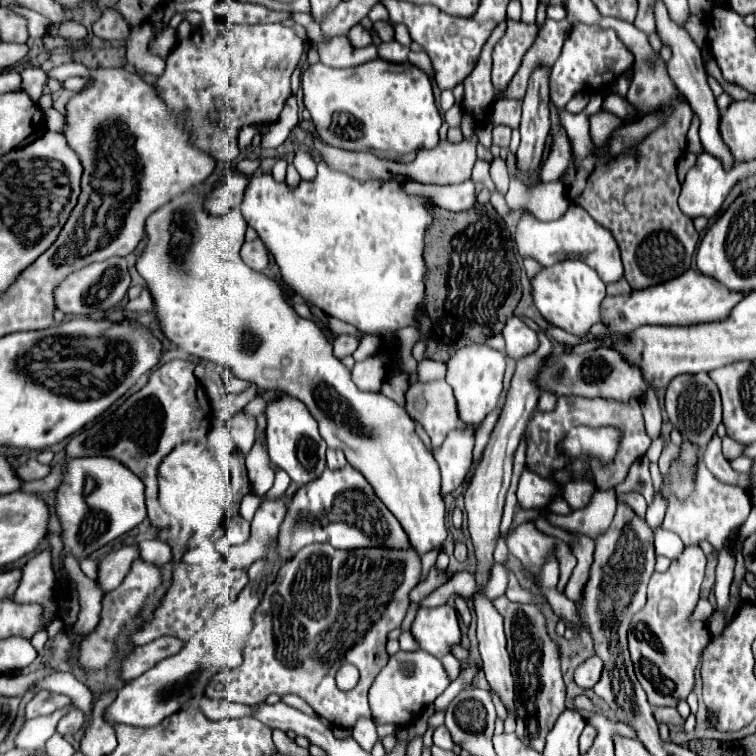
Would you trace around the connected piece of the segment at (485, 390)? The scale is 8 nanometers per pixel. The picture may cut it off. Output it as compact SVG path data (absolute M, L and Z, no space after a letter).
M470 344L468 348L460 348L448 360L446 382L454 388L454 396L458 402L460 420L466 424L482 424L484 418L496 410L500 394L504 390L502 380L506 372L506 356L486 344Z

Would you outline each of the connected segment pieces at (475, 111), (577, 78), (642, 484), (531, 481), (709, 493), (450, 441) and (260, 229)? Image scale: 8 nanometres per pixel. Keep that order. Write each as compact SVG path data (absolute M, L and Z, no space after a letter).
M501 22L493 30L490 38L484 45L484 52L480 54L480 60L476 68L463 81L464 102L462 108L468 112L476 122L480 122L488 112L494 102L494 88L490 82L490 70L492 70L492 52L495 45L505 32L505 22Z
M576 22L564 42L562 54L556 60L552 72L550 72L550 98L556 104L556 108L564 108L574 94L584 90L606 90L610 84L628 68L634 64L634 56L600 56L600 50L610 48L624 48L624 42L618 38L618 34L612 28L600 28L600 26L588 26L582 22Z
M643 456L636 460L628 472L624 482L615 487L616 493L627 493L629 490L640 490L648 504L654 500L654 488L649 471L650 460Z
M524 470L520 476L520 482L518 482L518 490L516 490L518 506L522 510L546 506L556 492L558 492L558 488L552 482L536 476L534 472Z
M700 462L698 474L696 474L696 492L684 500L670 500L668 502L668 510L666 510L666 518L662 522L662 526L670 532L676 532L682 542L688 544L698 544L700 540L708 540L716 550L720 550L724 546L724 540L728 538L730 530L740 526L748 514L750 514L750 498L746 494L746 490L738 488L738 486L728 486L722 484L720 480L716 480L712 476L712 472L704 466L704 462Z
M456 428L448 434L440 448L432 450L442 470L442 496L452 494L462 484L472 464L472 448L474 432L464 432L464 428Z
M324 160L318 162L318 174L314 180L300 180L300 184L296 188L290 188L286 182L276 182L272 178L272 174L262 174L262 176L256 176L250 180L250 186L248 186L248 192L240 204L240 212L244 216L244 220L248 222L248 226L252 226L258 236L264 240L264 244L268 246L270 254L274 256L276 264L280 266L280 272L282 272L282 280L294 288L306 302L312 302L314 306L322 308L326 314L332 314L334 318L338 320L344 320L348 324L354 324L358 330L362 332L370 332L370 334L378 334L382 336L382 342L384 342L384 348L390 348L390 352L396 350L396 332L406 328L406 326L418 326L418 312L422 308L422 302L424 302L424 278L426 278L426 272L428 272L428 266L424 262L424 236L426 236L426 230L428 226L434 222L434 214L432 214L432 208L434 208L434 202L428 198L428 196L422 196L422 194L408 194L404 190L404 182L400 180L394 180L394 178L388 178L388 180L382 180L382 178L370 178L366 182L360 182L344 172L338 172L338 170L332 170Z

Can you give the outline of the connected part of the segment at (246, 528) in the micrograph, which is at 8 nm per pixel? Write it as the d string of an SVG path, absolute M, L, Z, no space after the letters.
M242 516L226 518L224 530L226 530L226 538L228 538L234 546L240 546L240 544L244 544L244 540L250 538L250 524L248 524Z

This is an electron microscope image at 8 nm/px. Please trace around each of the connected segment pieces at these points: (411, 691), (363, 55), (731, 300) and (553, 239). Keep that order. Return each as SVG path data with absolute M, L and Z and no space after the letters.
M418 650L418 652L396 652L390 656L388 664L382 668L380 676L376 676L368 700L372 708L372 718L376 724L394 722L398 726L408 726L422 706L432 704L446 688L450 686L450 676L446 674L440 660L432 654Z
M344 36L328 38L324 46L320 44L314 44L314 46L320 52L320 62L330 68L350 68L350 66L358 66L378 58L378 48L374 44L354 50L352 46L348 46L348 38Z
M688 270L680 274L676 280L668 280L668 284L658 284L656 288L646 288L644 292L630 292L628 296L606 296L602 304L602 322L612 332L634 332L640 326L692 326L692 324L710 324L722 322L730 316L732 308L744 298L748 292L732 292L722 286L718 280L698 272Z
M570 206L568 212L554 222L540 222L530 212L526 212L518 222L514 240L522 256L532 256L544 266L554 266L564 260L580 260L594 268L604 284L618 282L624 276L624 266L614 236L606 228L596 224L592 216L588 216L588 212L584 212L584 208L580 206Z

